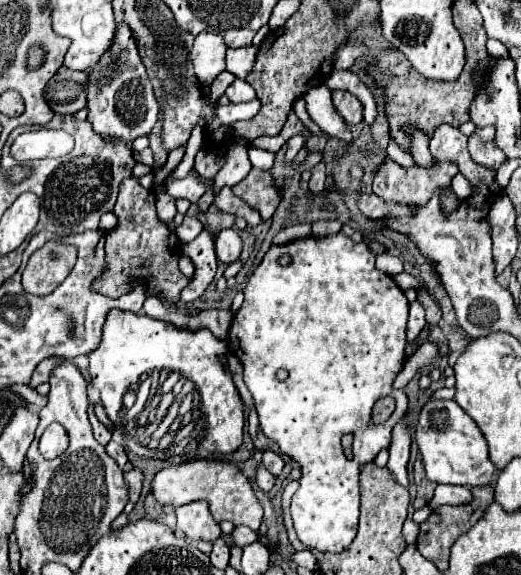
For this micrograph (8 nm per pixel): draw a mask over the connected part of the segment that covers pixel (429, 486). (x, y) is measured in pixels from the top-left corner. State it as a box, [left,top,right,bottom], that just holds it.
[415,460,435,508]

